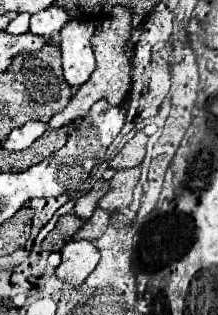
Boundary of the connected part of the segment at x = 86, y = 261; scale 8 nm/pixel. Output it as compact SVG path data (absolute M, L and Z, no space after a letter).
M70 241L66 247L62 247L60 253L62 263L56 269L56 275L74 287L84 283L100 259L96 245L90 241Z

